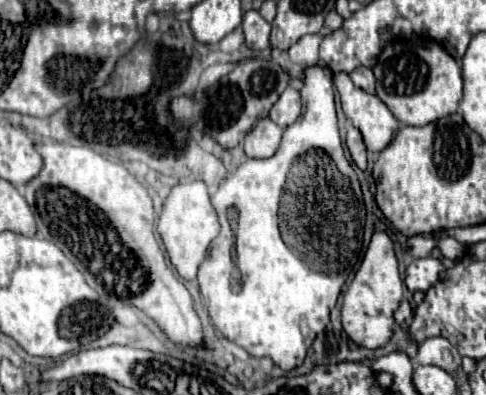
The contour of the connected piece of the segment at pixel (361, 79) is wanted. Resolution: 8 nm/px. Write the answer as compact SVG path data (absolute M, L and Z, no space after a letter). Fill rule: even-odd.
M356 68L356 72L352 72L350 78L352 78L352 82L354 82L358 88L362 88L364 92L368 92L368 94L374 94L374 92L376 92L376 90L374 90L376 78L374 78L374 74L372 74L370 68Z

